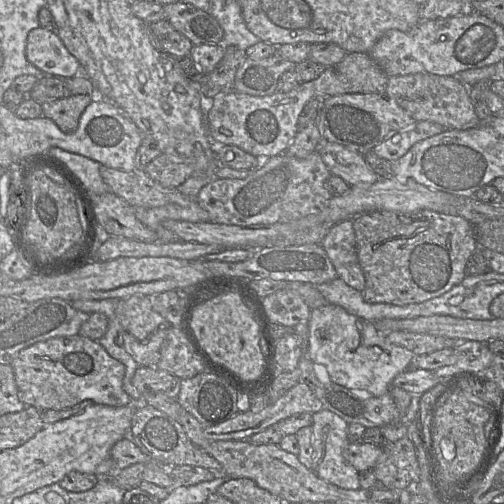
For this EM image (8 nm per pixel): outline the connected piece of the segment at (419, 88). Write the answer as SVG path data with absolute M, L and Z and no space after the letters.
M417 73L388 78L385 94L393 99L415 121L430 121L445 129L466 130L479 125L468 95L468 87L455 76Z

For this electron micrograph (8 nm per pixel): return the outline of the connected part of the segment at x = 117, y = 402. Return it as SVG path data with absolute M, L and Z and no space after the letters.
M79 334L32 344L19 351L10 366L20 400L41 412L68 409L85 400L112 407L131 404L130 396L123 389L124 364L111 357L98 341Z

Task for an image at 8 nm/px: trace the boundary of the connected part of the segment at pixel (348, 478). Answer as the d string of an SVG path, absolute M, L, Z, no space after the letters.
M322 409L312 414L313 462L311 470L322 480L347 490L360 489L359 472L345 458L350 444L347 437L348 424L338 415Z

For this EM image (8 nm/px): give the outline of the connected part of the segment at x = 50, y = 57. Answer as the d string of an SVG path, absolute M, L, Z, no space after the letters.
M41 26L28 34L26 58L39 70L52 76L69 79L81 71L81 64L68 51L56 31Z

